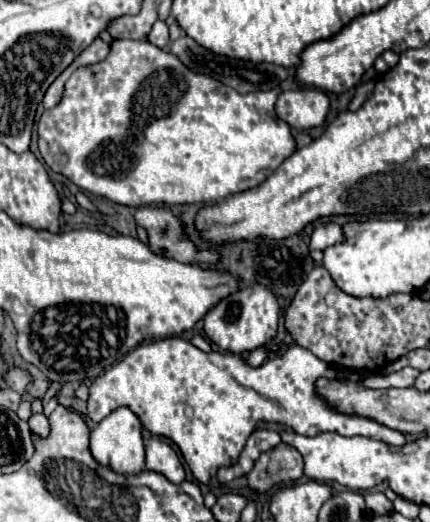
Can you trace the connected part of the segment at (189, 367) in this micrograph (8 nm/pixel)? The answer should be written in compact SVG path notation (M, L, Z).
M164 338L134 348L122 362L98 376L90 386L87 415L100 422L112 410L128 406L140 416L150 434L176 442L192 474L202 484L208 484L220 466L236 462L258 420L284 424L302 436L336 432L346 437L372 436L392 446L404 446L402 432L390 430L372 418L342 414L316 394L318 378L332 380L338 374L338 368L300 346L290 346L282 356L252 368L242 356L228 352L206 354L182 338Z

